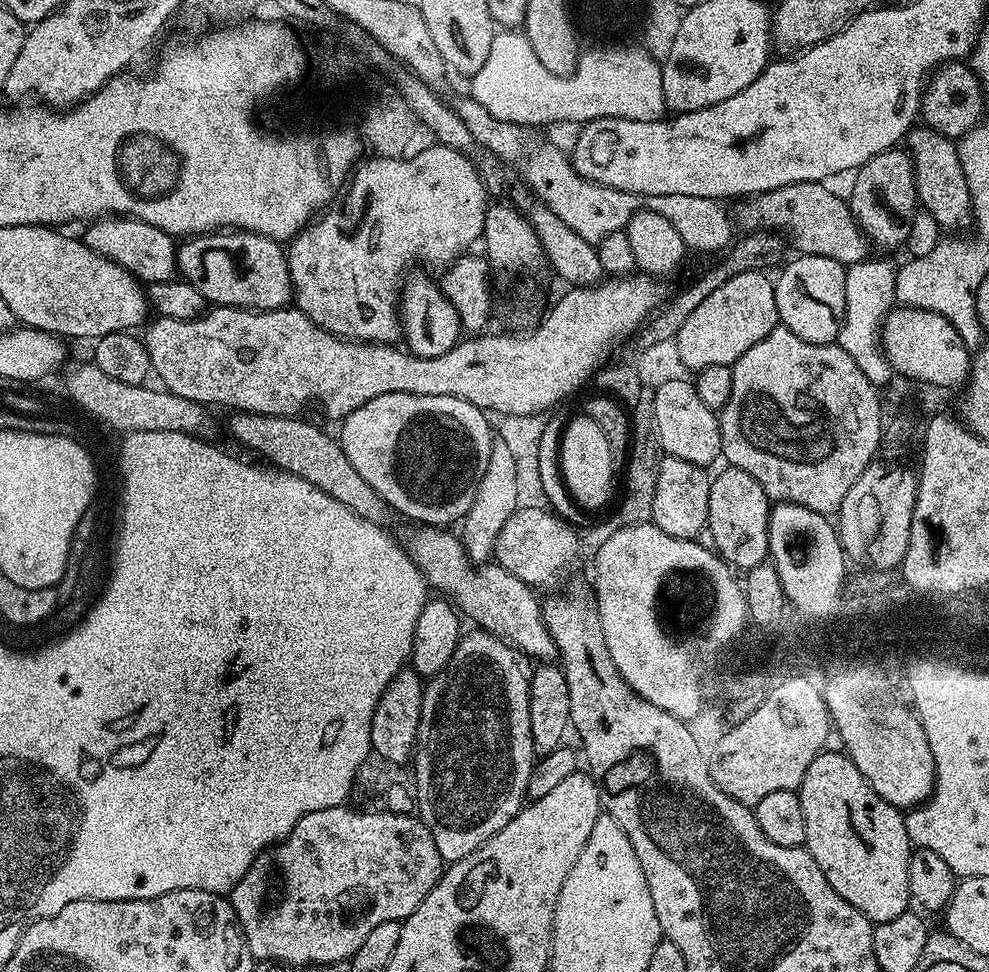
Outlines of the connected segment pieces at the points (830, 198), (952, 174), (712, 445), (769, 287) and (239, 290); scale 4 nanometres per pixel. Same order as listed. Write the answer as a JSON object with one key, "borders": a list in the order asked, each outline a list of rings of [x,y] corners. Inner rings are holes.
{"borders":[[[[798,182],[778,190],[758,192],[747,197],[741,203],[744,205],[734,212],[735,223],[740,223],[745,233],[763,230],[783,234],[788,240],[792,239],[793,246],[797,248],[795,251],[805,256],[834,258],[845,266],[856,264],[869,255],[870,241],[856,225],[847,199],[843,195],[835,196],[828,186],[824,182]]],[[[916,126],[906,137],[906,151],[912,157],[916,199],[919,207],[934,218],[944,230],[964,230],[973,223],[970,188],[962,174],[960,149],[955,139],[948,139],[927,126]]],[[[692,380],[664,382],[656,386],[653,402],[665,456],[682,458],[682,462],[694,462],[701,466],[709,466],[716,459],[721,459],[720,417],[717,409],[706,406],[706,402],[698,398],[698,390]]],[[[751,271],[730,278],[714,290],[708,298],[695,307],[694,312],[682,323],[675,342],[679,357],[686,367],[699,370],[706,366],[729,366],[736,363],[754,342],[762,342],[780,324],[776,305],[776,289],[763,271]]],[[[221,230],[185,239],[177,251],[176,266],[183,280],[192,284],[194,290],[198,290],[198,294],[202,294],[205,301],[212,306],[251,308],[253,312],[269,312],[289,307],[294,300],[288,257],[281,241],[271,240],[253,232]]]]}

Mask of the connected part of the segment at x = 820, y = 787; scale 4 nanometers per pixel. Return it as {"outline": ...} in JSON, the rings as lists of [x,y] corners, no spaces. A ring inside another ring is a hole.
{"outline":[[[843,751],[821,752],[814,762],[810,762],[810,770],[806,770],[806,778],[802,778],[798,789],[802,802],[802,818],[806,818],[806,838],[803,847],[807,848],[814,862],[826,874],[826,882],[854,906],[861,914],[871,920],[873,925],[890,922],[890,918],[898,918],[898,914],[909,911],[910,878],[908,863],[912,857],[914,846],[908,841],[905,813],[890,802],[886,802],[862,778],[858,766]]]}

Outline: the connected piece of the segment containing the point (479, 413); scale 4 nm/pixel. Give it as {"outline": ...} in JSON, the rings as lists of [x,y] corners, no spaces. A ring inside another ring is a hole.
{"outline":[[[382,394],[378,398],[370,398],[370,402],[366,402],[366,406],[358,406],[358,410],[354,410],[349,416],[344,417],[339,425],[341,428],[340,432],[338,431],[338,439],[346,458],[350,458],[350,466],[354,466],[354,470],[358,470],[358,474],[362,474],[362,478],[366,478],[366,482],[370,482],[370,486],[388,503],[389,509],[393,513],[401,512],[402,515],[417,520],[417,525],[420,526],[452,526],[448,524],[454,523],[453,525],[455,525],[457,522],[463,521],[464,515],[470,510],[470,506],[474,502],[474,494],[478,490],[478,486],[486,474],[486,466],[490,462],[494,437],[492,437],[492,428],[488,425],[487,418],[489,419],[485,409],[474,406],[462,398],[427,396],[426,394]]]}

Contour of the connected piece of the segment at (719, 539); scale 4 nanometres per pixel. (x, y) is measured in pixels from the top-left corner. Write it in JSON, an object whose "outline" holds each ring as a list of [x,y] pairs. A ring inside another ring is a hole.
{"outline":[[[731,466],[725,472],[711,477],[710,510],[708,511],[707,535],[712,535],[711,543],[725,562],[736,570],[747,570],[765,563],[768,554],[768,514],[770,501],[768,495],[758,486],[746,470]]]}

